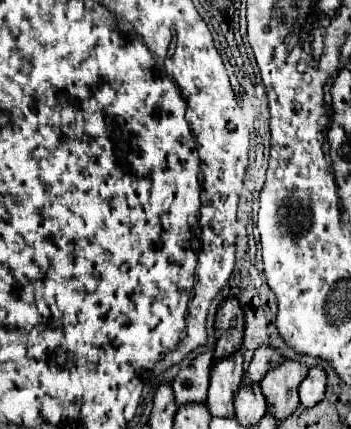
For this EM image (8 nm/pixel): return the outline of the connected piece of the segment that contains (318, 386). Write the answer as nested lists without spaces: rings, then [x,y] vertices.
[[[311,368],[309,370],[307,378],[299,386],[299,400],[301,400],[303,408],[311,408],[323,400],[325,382],[327,382],[327,378],[325,378],[323,368]]]

